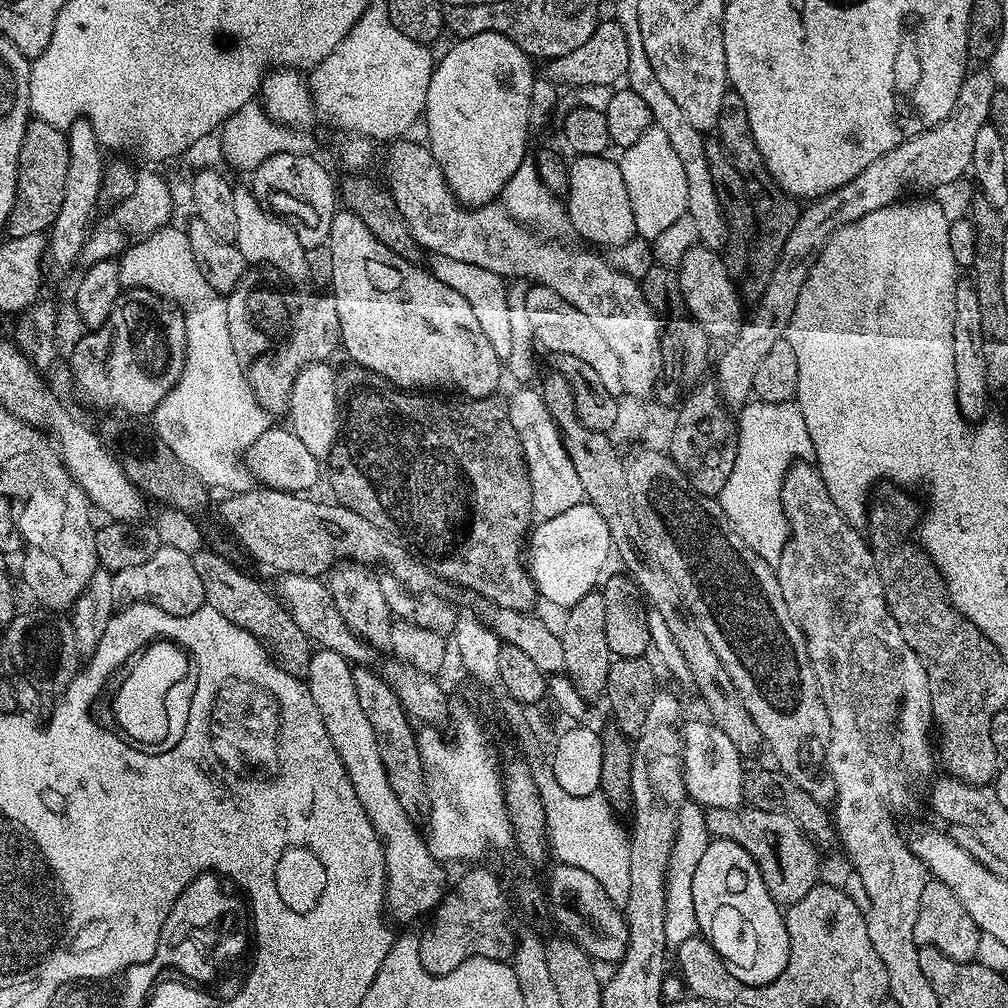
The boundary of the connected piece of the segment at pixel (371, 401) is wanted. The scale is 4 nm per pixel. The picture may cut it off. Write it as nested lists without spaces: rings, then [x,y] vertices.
[[[348,362],[348,363],[345,363],[345,365],[346,365],[346,366],[345,366],[345,368],[344,368],[344,369],[343,369],[343,368],[342,368],[342,367],[341,367],[341,368],[340,368],[340,369],[339,369],[339,371],[337,371],[337,374],[336,374],[336,401],[337,401],[337,402],[338,402],[338,414],[339,414],[339,415],[340,415],[340,433],[338,433],[338,434],[337,434],[337,436],[336,436],[336,441],[335,441],[335,442],[334,442],[334,446],[333,446],[333,447],[332,447],[332,452],[331,452],[331,454],[330,454],[330,455],[329,455],[329,456],[327,456],[327,457],[326,457],[326,480],[329,480],[329,482],[330,482],[330,483],[332,483],[332,492],[333,492],[333,494],[334,494],[334,495],[336,495],[336,496],[333,496],[333,497],[334,497],[334,500],[335,500],[335,503],[337,503],[337,504],[341,504],[341,505],[342,505],[342,506],[346,506],[346,507],[347,507],[347,508],[349,508],[349,509],[350,509],[350,510],[354,510],[354,514],[362,514],[362,518],[366,518],[366,522],[374,522],[374,526],[378,526],[378,530],[382,530],[382,531],[383,531],[383,532],[385,532],[385,534],[387,534],[387,535],[388,535],[388,536],[389,536],[389,537],[390,537],[390,539],[392,539],[392,540],[394,540],[394,541],[397,541],[397,542],[399,542],[399,543],[401,543],[401,544],[403,544],[403,545],[404,545],[404,547],[405,547],[405,548],[407,548],[407,549],[408,549],[408,551],[409,551],[409,552],[411,552],[411,553],[412,553],[412,555],[413,555],[413,556],[415,556],[415,557],[416,557],[416,559],[418,559],[418,560],[420,560],[420,561],[421,561],[421,562],[422,562],[422,563],[424,563],[424,565],[425,565],[425,566],[426,566],[426,567],[427,567],[427,568],[429,568],[429,569],[430,569],[430,571],[432,571],[432,572],[433,572],[433,573],[434,573],[434,574],[435,574],[435,576],[437,576],[437,578],[439,578],[439,579],[440,579],[440,580],[441,580],[441,581],[444,581],[444,580],[449,580],[449,582],[450,582],[450,583],[452,583],[452,584],[457,584],[457,586],[458,586],[458,587],[460,587],[460,588],[469,588],[469,590],[470,590],[470,591],[472,591],[472,592],[477,592],[477,594],[478,594],[478,595],[480,595],[480,596],[484,596],[484,597],[480,597],[480,598],[483,598],[483,599],[484,599],[484,600],[485,600],[485,601],[487,601],[487,603],[490,603],[490,604],[497,604],[497,605],[498,605],[498,606],[502,606],[502,607],[503,607],[503,608],[505,608],[505,609],[506,609],[506,610],[518,610],[518,611],[519,611],[519,612],[532,612],[532,611],[533,611],[533,609],[535,609],[535,607],[534,607],[534,606],[535,606],[535,604],[536,604],[536,600],[537,600],[537,601],[538,601],[538,593],[537,593],[537,591],[536,591],[536,583],[534,583],[534,581],[532,581],[532,578],[531,578],[531,576],[529,576],[529,574],[528,574],[528,570],[527,570],[527,567],[526,567],[526,564],[525,564],[525,561],[524,561],[524,560],[523,560],[523,559],[522,559],[522,553],[523,553],[523,552],[524,552],[524,551],[525,551],[525,548],[526,548],[526,537],[527,537],[527,536],[528,536],[528,535],[529,535],[529,532],[530,532],[530,529],[531,529],[531,528],[532,528],[532,527],[533,527],[533,524],[534,524],[534,513],[533,513],[533,511],[532,511],[532,491],[531,491],[531,490],[530,490],[530,482],[529,482],[529,481],[528,481],[528,470],[527,470],[527,468],[525,468],[525,466],[524,466],[524,455],[523,455],[523,454],[522,454],[522,446],[521,446],[521,445],[520,445],[520,439],[519,439],[519,438],[518,438],[518,434],[517,434],[517,433],[516,433],[516,431],[515,431],[515,430],[514,430],[514,426],[510,426],[510,410],[509,410],[509,409],[508,409],[508,402],[507,402],[507,399],[504,399],[504,398],[501,398],[501,400],[499,400],[499,398],[498,398],[498,397],[499,397],[499,395],[496,395],[496,394],[493,394],[493,395],[491,395],[491,396],[483,396],[483,397],[482,397],[482,398],[478,398],[478,399],[477,399],[477,400],[474,400],[474,399],[471,399],[471,398],[452,398],[452,399],[456,399],[456,400],[439,400],[439,398],[438,398],[438,397],[436,397],[436,396],[439,396],[439,395],[436,395],[436,394],[417,394],[417,393],[416,393],[416,392],[415,392],[415,391],[412,391],[412,390],[405,390],[405,389],[402,389],[402,388],[397,388],[397,387],[396,387],[396,385],[395,385],[395,384],[391,384],[391,382],[389,382],[389,380],[387,380],[387,379],[386,379],[386,378],[382,378],[382,377],[381,377],[381,376],[379,376],[379,375],[378,375],[378,374],[374,374],[374,373],[373,373],[373,372],[371,372],[371,371],[370,371],[370,370],[366,370],[366,369],[365,369],[365,368],[364,368],[364,367],[363,367],[363,366],[361,366],[361,364],[353,364],[353,363],[351,363],[351,362]]]

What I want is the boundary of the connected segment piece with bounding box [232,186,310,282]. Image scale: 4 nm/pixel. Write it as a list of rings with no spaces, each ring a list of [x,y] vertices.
[[[233,187],[232,194],[238,229],[234,243],[238,246],[245,262],[252,266],[277,268],[288,282],[300,282],[296,280],[306,279],[310,252],[302,246],[302,242],[298,242],[296,229],[284,217],[277,216],[275,212],[268,211],[263,204],[260,204],[251,187]]]

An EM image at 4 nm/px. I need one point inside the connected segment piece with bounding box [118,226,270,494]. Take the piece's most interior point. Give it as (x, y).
(211, 418)

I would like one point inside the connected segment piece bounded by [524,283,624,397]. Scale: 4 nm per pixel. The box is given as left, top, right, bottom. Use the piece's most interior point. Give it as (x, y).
(556, 325)

